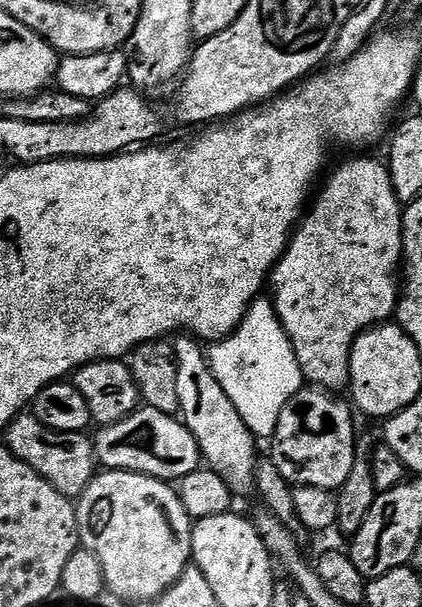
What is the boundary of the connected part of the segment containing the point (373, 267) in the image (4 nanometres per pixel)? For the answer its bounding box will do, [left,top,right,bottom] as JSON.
[270,158,404,392]

